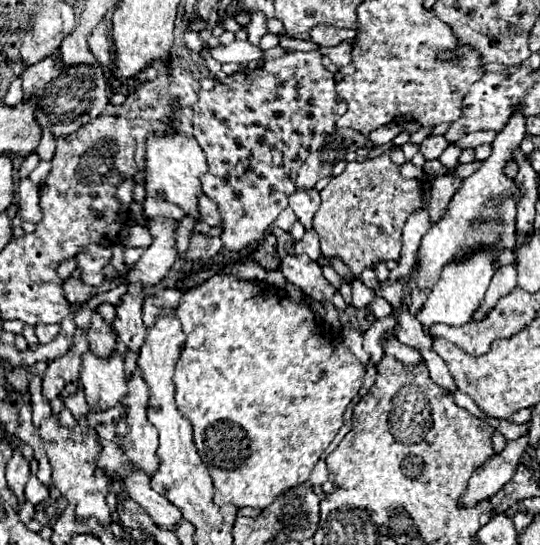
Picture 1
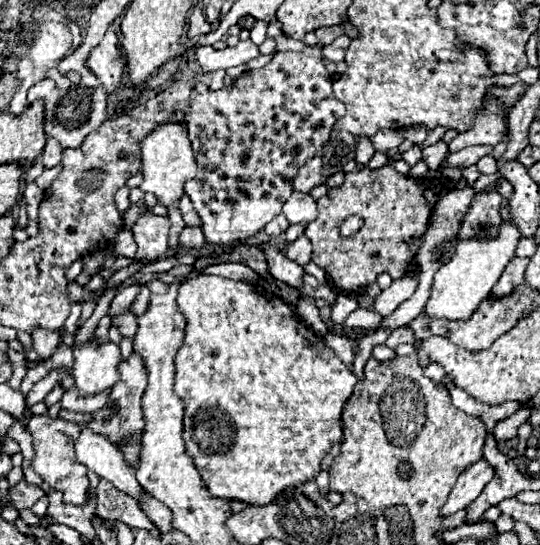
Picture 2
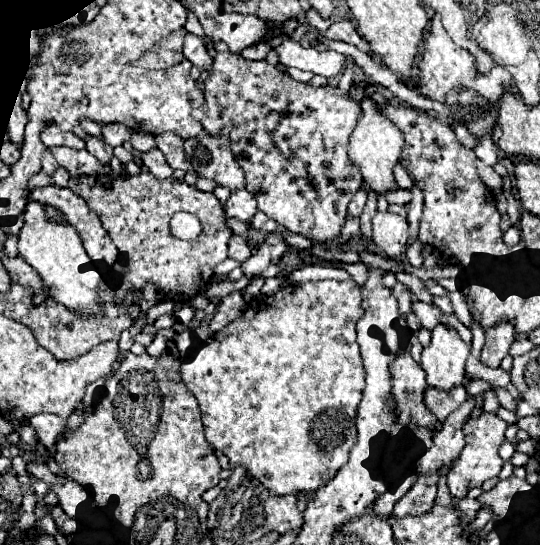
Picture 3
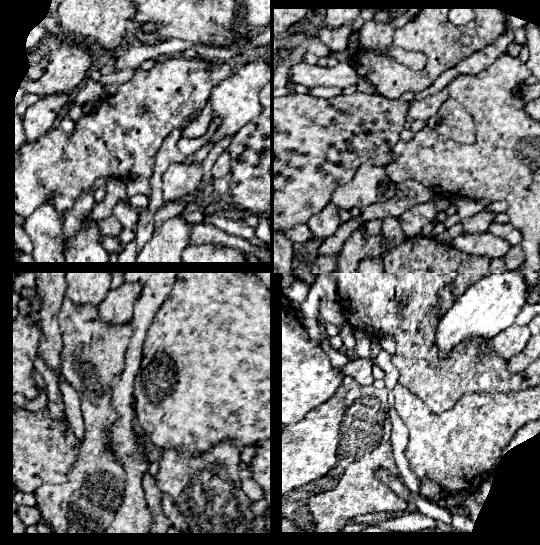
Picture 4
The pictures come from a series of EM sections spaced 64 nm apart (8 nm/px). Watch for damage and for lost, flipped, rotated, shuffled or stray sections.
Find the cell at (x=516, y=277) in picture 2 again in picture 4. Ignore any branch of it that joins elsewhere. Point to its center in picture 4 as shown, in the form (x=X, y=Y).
(x=511, y=341)

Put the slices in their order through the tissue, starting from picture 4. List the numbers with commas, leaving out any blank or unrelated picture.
4, 3, 2, 1

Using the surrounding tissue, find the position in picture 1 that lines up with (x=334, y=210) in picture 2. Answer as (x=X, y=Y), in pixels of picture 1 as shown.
(x=335, y=200)

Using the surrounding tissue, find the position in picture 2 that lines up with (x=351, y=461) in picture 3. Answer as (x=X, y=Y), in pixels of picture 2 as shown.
(x=181, y=461)

